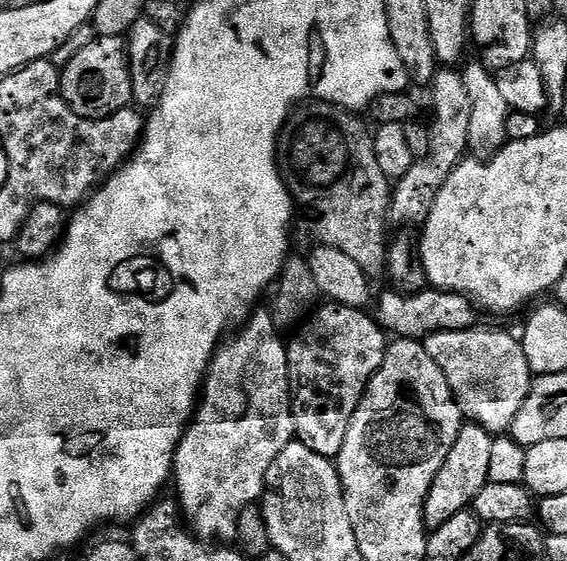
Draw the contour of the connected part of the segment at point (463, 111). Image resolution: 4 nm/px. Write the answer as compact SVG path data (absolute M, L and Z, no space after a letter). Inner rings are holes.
M455 68L436 69L433 79L435 86L435 115L429 121L431 139L427 145L426 154L422 155L394 183L391 191L391 213L389 215L396 227L411 228L416 224L426 222L433 204L437 201L437 192L449 180L449 176L456 170L468 153L469 147L469 119L473 113L473 104L469 100L469 91L465 88L462 73ZM416 222L416 224L414 223Z

